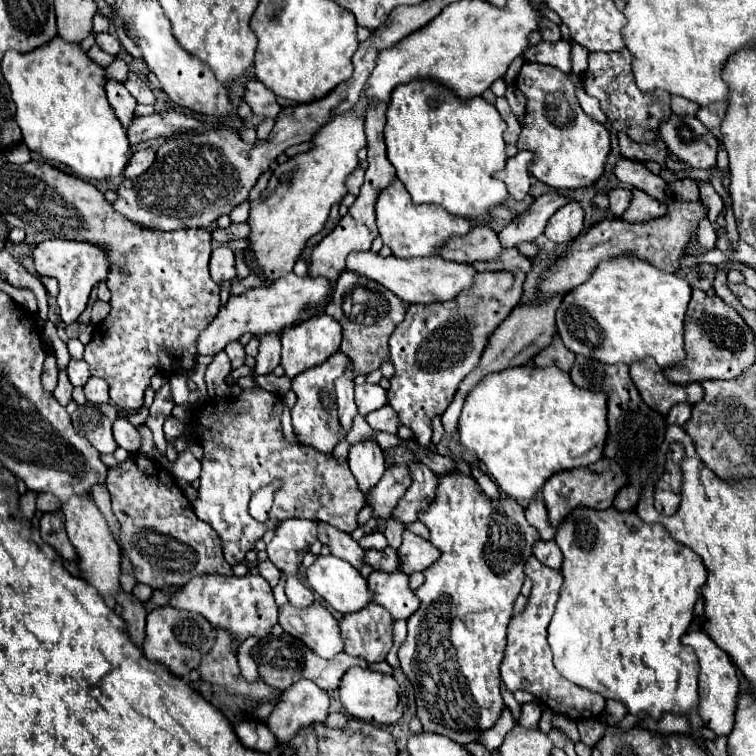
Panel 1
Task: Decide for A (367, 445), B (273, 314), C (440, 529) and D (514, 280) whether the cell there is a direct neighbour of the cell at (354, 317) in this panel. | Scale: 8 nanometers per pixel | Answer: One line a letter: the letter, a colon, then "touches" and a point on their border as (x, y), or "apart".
A: apart
B: touches (331, 297)
C: apart
D: touches (392, 332)

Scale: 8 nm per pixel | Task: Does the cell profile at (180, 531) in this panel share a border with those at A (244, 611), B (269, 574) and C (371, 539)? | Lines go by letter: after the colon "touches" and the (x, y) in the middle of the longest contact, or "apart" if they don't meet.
A: touches (206, 573)
B: apart
C: apart

